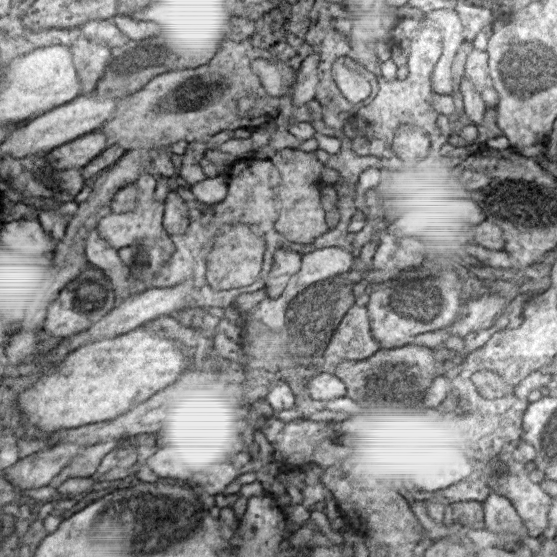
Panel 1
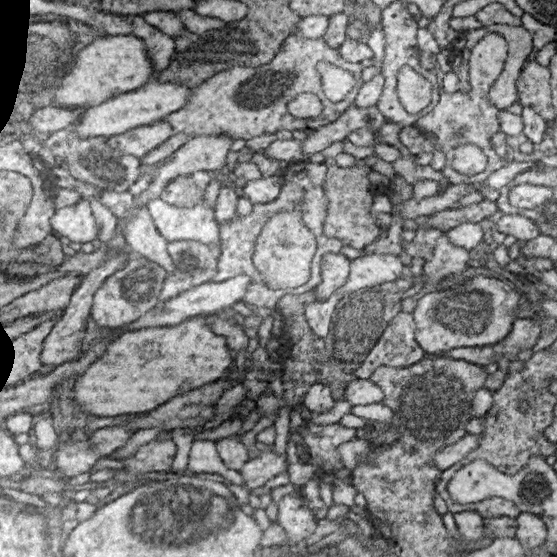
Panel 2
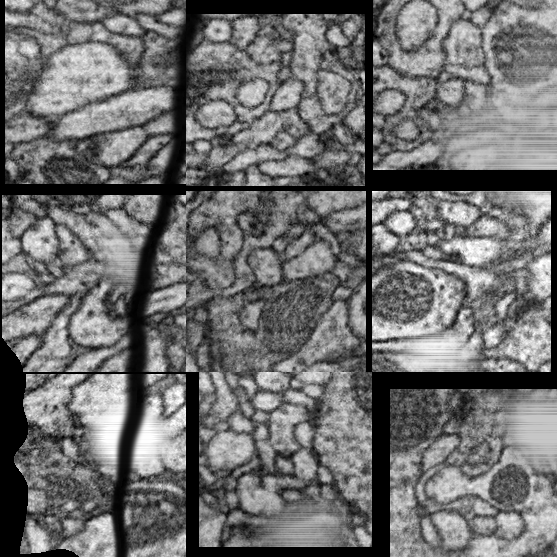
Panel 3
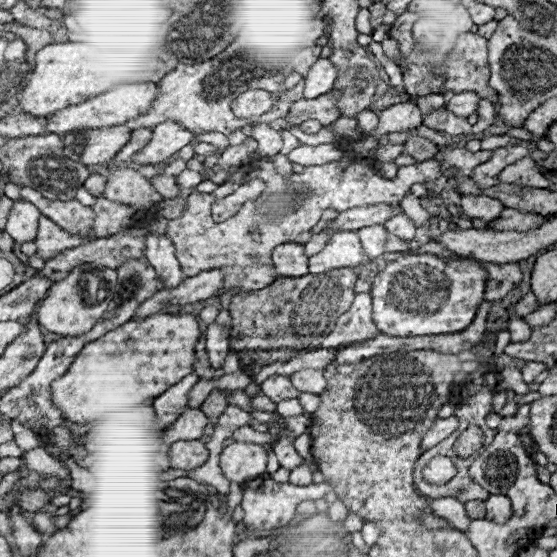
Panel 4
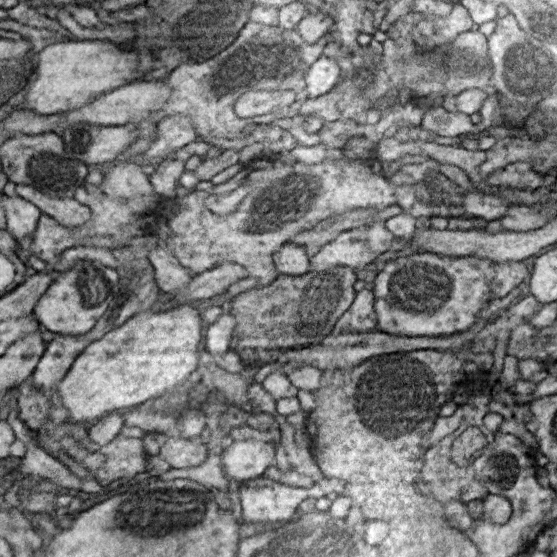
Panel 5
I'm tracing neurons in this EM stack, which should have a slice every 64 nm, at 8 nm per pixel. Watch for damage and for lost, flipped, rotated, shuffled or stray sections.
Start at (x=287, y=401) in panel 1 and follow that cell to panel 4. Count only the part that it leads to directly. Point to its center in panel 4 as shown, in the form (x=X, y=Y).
(x=278, y=388)

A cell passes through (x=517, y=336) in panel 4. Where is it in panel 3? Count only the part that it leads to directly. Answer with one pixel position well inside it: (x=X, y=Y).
(x=501, y=308)

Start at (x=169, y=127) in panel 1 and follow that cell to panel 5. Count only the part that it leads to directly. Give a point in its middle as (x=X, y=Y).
(x=263, y=58)

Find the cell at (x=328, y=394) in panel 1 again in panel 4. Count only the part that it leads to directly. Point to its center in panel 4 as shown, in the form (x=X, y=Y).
(x=311, y=382)

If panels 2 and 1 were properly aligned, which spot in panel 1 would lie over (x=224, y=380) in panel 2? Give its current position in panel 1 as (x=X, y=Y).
(x=183, y=383)

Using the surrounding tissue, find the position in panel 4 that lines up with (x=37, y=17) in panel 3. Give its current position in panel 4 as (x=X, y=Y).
(x=17, y=17)

